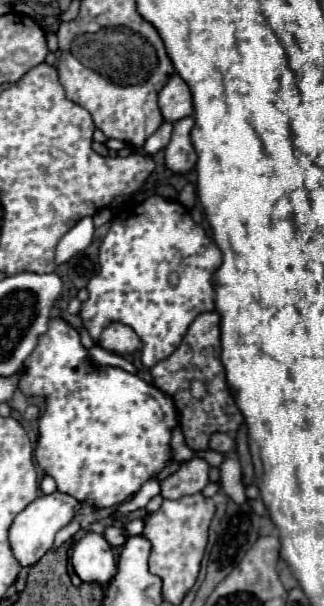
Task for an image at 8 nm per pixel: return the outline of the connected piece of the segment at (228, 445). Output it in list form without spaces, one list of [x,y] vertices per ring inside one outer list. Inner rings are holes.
[[[214,434],[210,438],[210,450],[216,450],[220,454],[230,454],[236,450],[236,440],[230,434]]]

